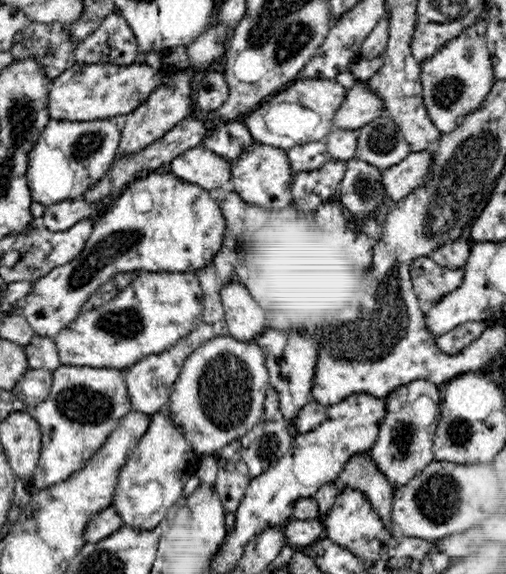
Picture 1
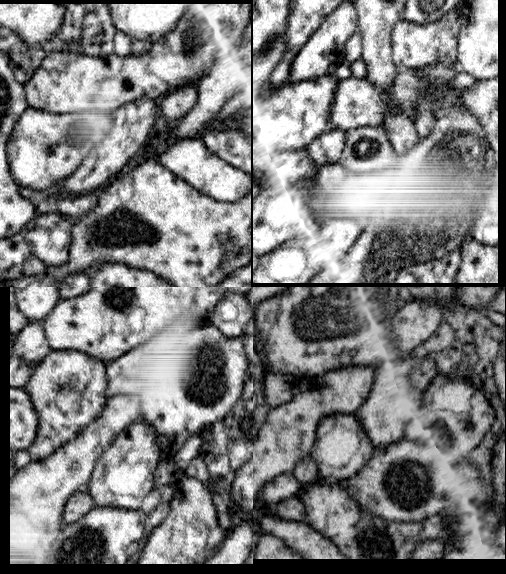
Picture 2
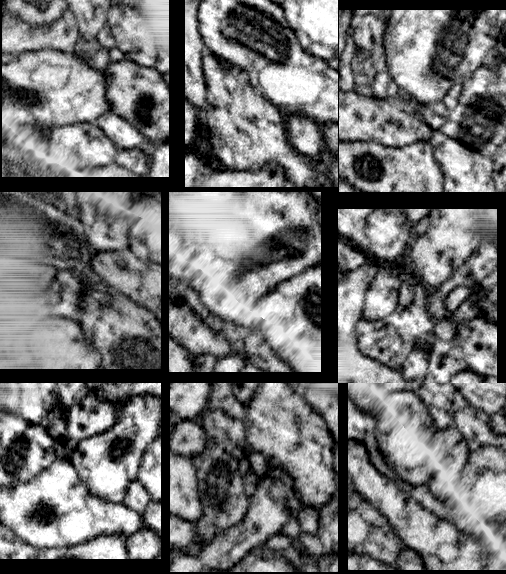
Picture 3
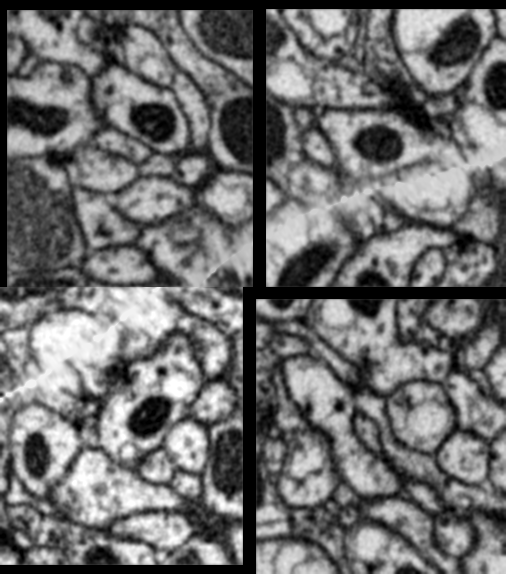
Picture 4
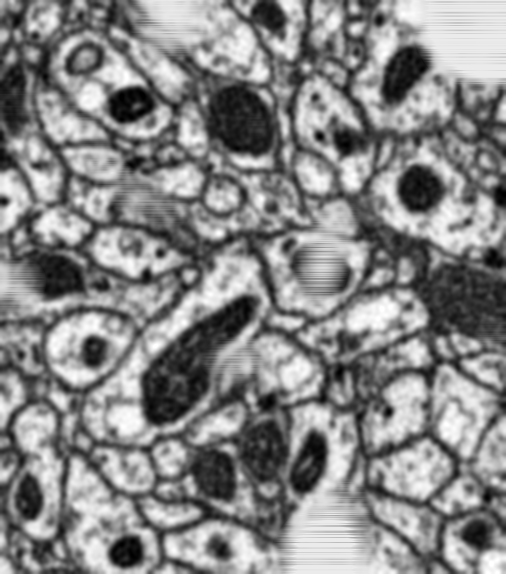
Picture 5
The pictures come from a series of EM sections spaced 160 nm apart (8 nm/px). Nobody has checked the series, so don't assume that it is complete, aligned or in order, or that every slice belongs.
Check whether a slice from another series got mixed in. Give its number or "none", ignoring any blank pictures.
none

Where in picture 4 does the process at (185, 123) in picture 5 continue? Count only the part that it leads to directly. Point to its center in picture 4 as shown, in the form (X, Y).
(193, 102)

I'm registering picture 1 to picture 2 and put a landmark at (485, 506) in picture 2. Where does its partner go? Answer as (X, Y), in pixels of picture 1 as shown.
(505, 507)

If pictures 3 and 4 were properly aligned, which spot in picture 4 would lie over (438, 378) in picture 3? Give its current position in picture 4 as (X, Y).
(483, 344)

